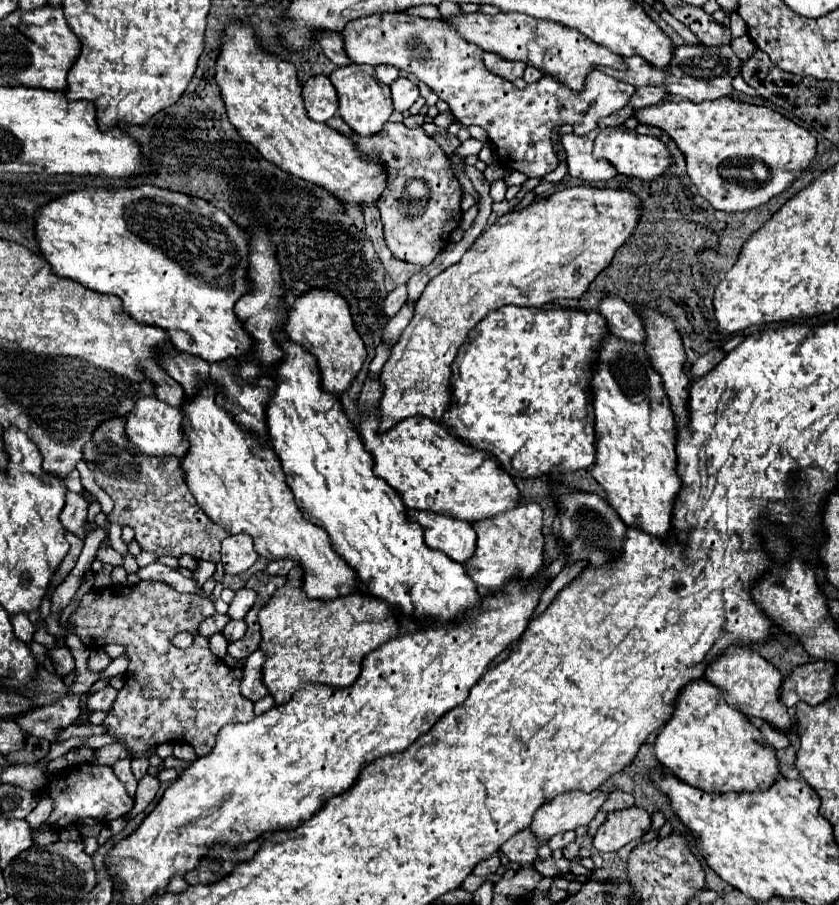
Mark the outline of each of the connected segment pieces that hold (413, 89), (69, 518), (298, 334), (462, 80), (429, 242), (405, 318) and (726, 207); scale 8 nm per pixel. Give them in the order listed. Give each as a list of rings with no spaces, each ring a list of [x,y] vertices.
[[[398,77],[390,85],[390,89],[392,89],[392,101],[394,101],[396,111],[408,111],[418,99],[418,85],[406,77]]]
[[[68,491],[68,493],[66,493],[66,505],[64,505],[62,513],[60,513],[60,521],[62,521],[62,525],[64,525],[68,531],[76,533],[76,535],[82,537],[82,539],[84,539],[84,535],[86,535],[86,531],[84,531],[86,513],[88,513],[88,503],[84,501],[82,493],[72,493],[72,491]]]
[[[312,289],[310,293],[304,293],[290,309],[284,331],[296,345],[304,347],[316,357],[324,391],[340,397],[350,389],[356,373],[366,361],[366,347],[354,329],[348,303],[340,295],[330,293],[326,289]]]
[[[376,13],[372,17],[362,17],[356,21],[350,21],[344,27],[342,33],[346,55],[352,63],[368,63],[368,65],[394,65],[404,73],[414,73],[422,83],[426,83],[432,91],[438,93],[440,99],[444,99],[450,105],[450,111],[456,119],[460,119],[464,125],[480,125],[486,129],[490,141],[496,145],[498,161],[506,169],[522,171],[526,177],[542,177],[544,173],[550,173],[558,167],[558,155],[552,145],[552,131],[560,125],[570,125],[574,135],[586,135],[588,131],[594,131],[598,127],[598,121],[606,115],[622,109],[628,99],[634,93],[634,87],[618,81],[610,75],[604,75],[602,71],[594,69],[594,73],[588,73],[584,81],[584,89],[580,93],[572,93],[572,89],[564,89],[556,77],[544,75],[540,81],[530,83],[526,89],[516,89],[510,81],[504,81],[502,77],[490,73],[484,67],[482,61],[482,49],[478,45],[472,45],[464,41],[452,27],[444,25],[438,19],[422,19],[422,17],[410,17],[406,13]]]
[[[386,123],[380,133],[358,137],[356,149],[364,157],[376,153],[376,159],[386,167],[388,185],[382,197],[378,197],[376,207],[382,213],[388,249],[396,259],[423,267],[429,265],[442,247],[446,247],[450,231],[454,231],[462,219],[462,187],[450,169],[448,155],[422,127],[408,129],[404,123]]]
[[[406,303],[406,305],[398,311],[398,315],[388,321],[388,325],[386,325],[384,333],[382,333],[382,343],[388,341],[388,345],[392,347],[392,345],[396,343],[396,339],[402,335],[404,327],[410,323],[412,315],[414,315],[414,305],[408,305],[408,303]]]
[[[722,97],[704,103],[668,101],[662,105],[640,109],[636,113],[636,119],[640,123],[664,129],[676,141],[676,145],[686,157],[688,177],[698,187],[698,193],[706,201],[710,201],[714,209],[722,211],[750,211],[760,205],[766,205],[774,195],[786,191],[804,173],[804,169],[816,155],[816,139],[810,131],[766,105],[752,105],[732,97]]]

